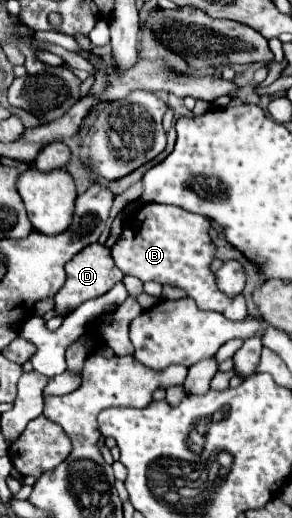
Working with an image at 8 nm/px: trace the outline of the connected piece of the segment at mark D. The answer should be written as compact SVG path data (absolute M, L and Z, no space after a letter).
M92 243L92 245L88 245L86 249L82 249L78 255L74 255L68 263L66 263L66 283L64 283L64 287L56 293L56 297L54 297L54 307L56 307L56 311L58 311L58 315L60 317L64 317L66 313L70 313L70 311L74 311L76 307L80 307L84 301L88 301L88 299L96 299L96 297L100 297L100 295L104 295L104 293L108 293L118 281L122 281L122 273L118 273L118 269L116 269L116 265L114 265L114 261L112 261L112 255L110 255L110 251L104 247L104 245L100 245L100 243Z

